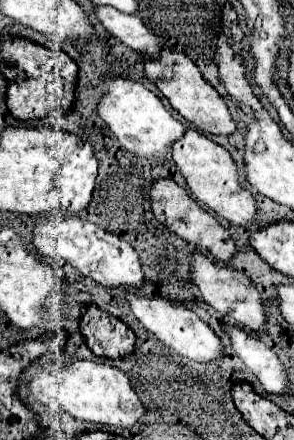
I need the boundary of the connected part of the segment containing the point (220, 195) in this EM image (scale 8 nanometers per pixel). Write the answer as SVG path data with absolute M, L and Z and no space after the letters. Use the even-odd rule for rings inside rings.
M189 129L183 135L183 139L175 141L173 161L177 163L179 171L183 173L193 197L199 199L203 205L207 205L217 215L221 215L223 219L227 219L231 225L247 227L247 225L259 221L257 199L247 189L241 187L237 165L225 147L209 141L199 131Z

